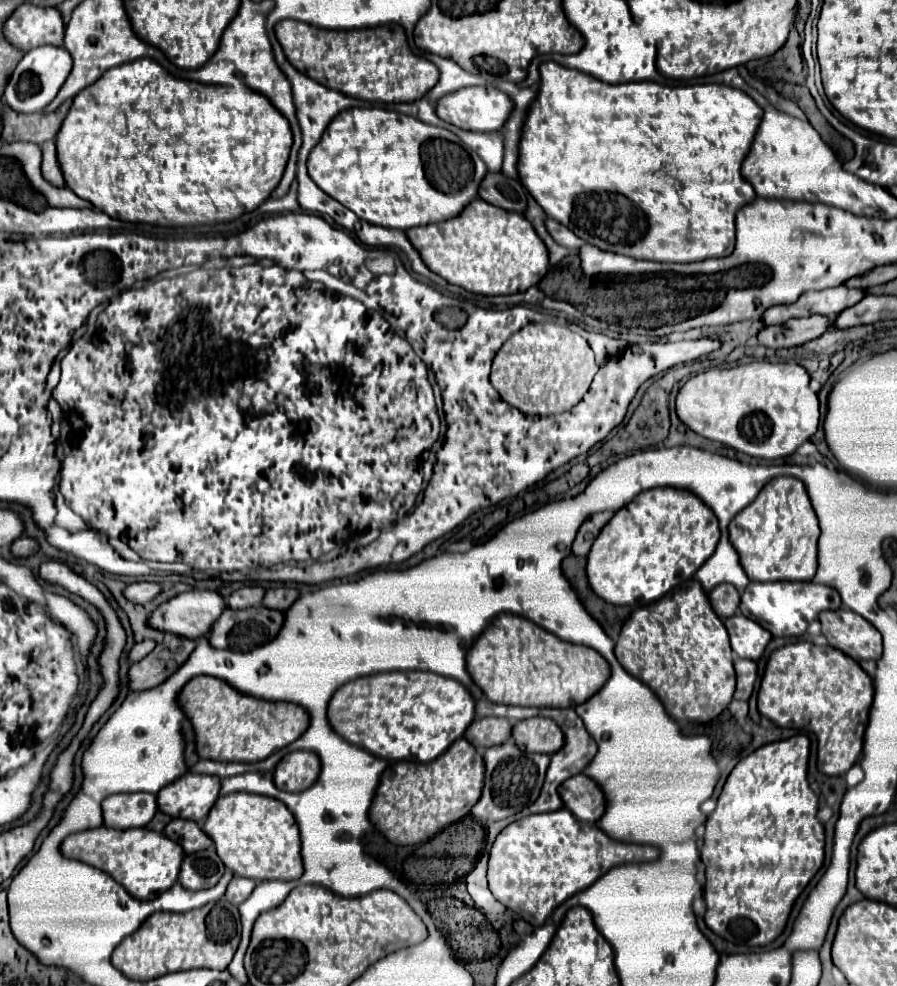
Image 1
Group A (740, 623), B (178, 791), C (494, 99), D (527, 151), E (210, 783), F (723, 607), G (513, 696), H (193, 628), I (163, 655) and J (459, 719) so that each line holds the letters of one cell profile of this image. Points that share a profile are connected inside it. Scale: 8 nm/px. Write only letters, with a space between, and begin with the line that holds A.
A
B E
C
D
F
G
H
I
J

